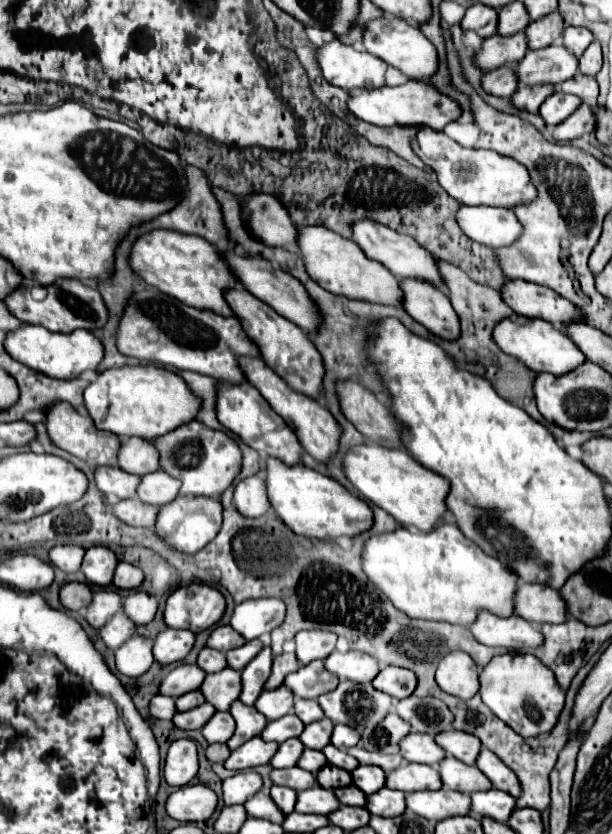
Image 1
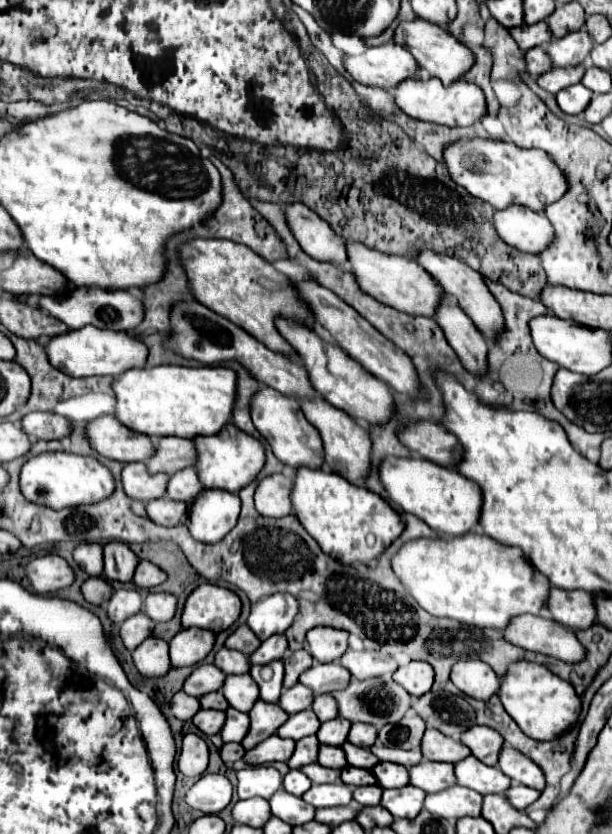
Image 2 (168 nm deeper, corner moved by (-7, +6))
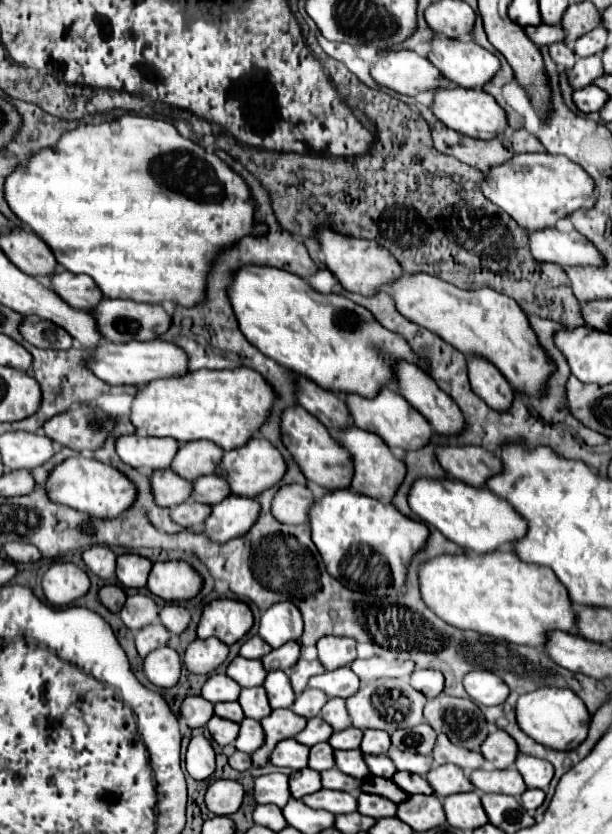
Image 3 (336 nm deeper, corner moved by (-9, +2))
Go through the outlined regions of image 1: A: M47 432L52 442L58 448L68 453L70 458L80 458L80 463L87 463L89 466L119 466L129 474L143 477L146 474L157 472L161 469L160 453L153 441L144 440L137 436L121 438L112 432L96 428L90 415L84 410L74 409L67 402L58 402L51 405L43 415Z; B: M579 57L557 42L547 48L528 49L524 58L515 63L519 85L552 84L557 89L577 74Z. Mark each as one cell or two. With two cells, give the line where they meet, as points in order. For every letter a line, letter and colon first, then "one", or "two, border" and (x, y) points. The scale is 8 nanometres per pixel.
A: two, border (121, 438), (117, 453), (119, 465)
B: one

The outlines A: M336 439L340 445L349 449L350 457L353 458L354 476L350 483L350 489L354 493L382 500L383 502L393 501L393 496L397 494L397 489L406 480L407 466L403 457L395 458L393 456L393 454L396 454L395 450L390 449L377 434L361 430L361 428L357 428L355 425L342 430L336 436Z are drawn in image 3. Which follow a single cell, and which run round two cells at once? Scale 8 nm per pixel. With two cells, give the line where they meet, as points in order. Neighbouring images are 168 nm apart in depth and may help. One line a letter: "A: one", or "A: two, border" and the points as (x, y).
A: one

